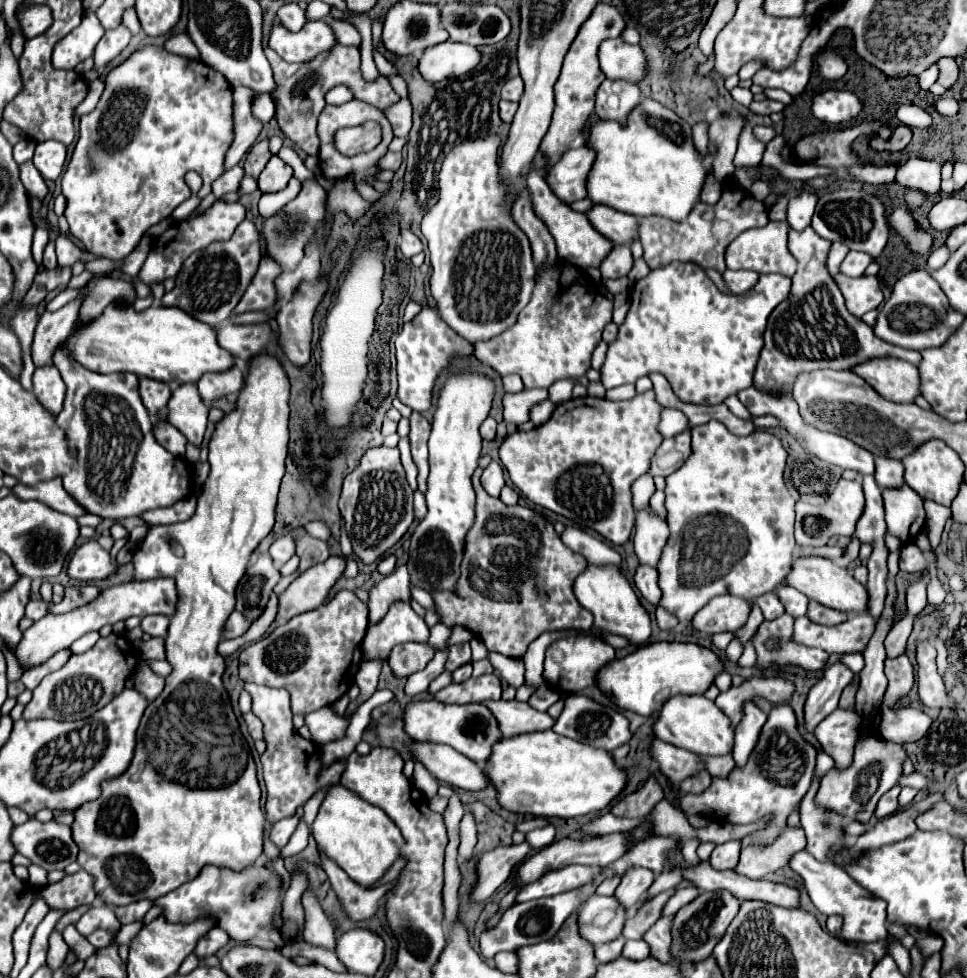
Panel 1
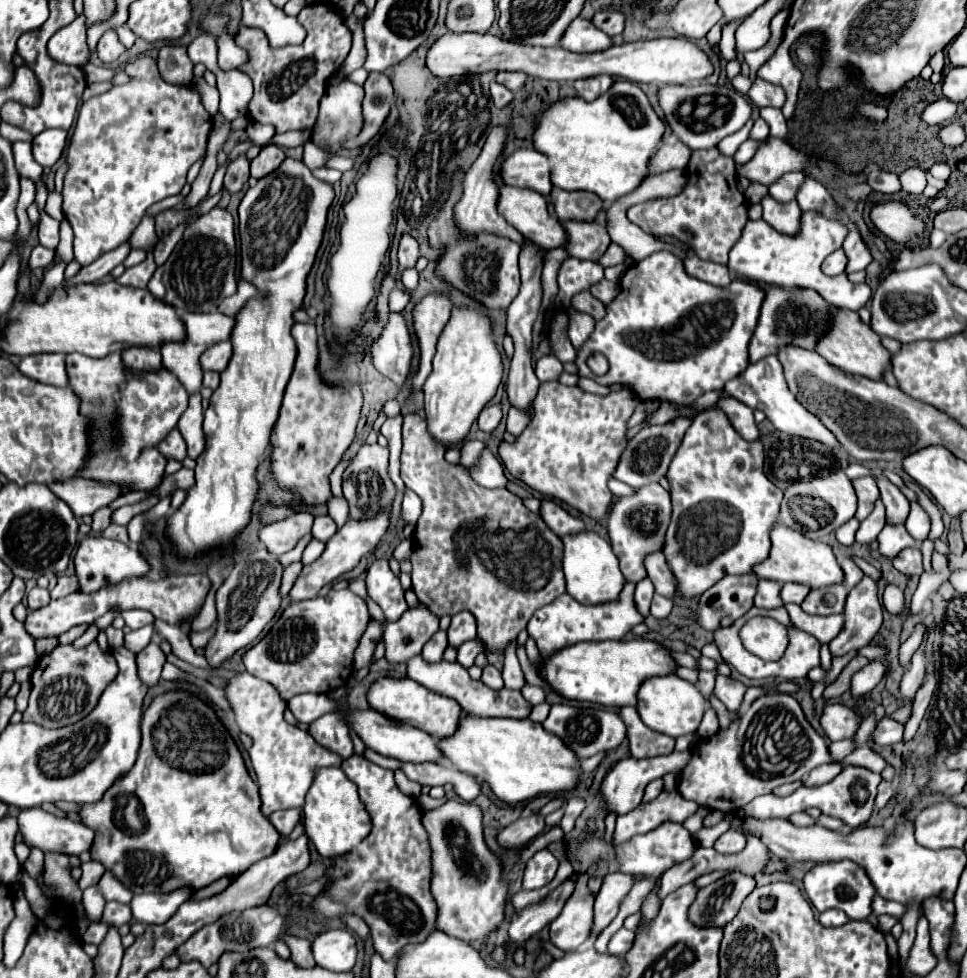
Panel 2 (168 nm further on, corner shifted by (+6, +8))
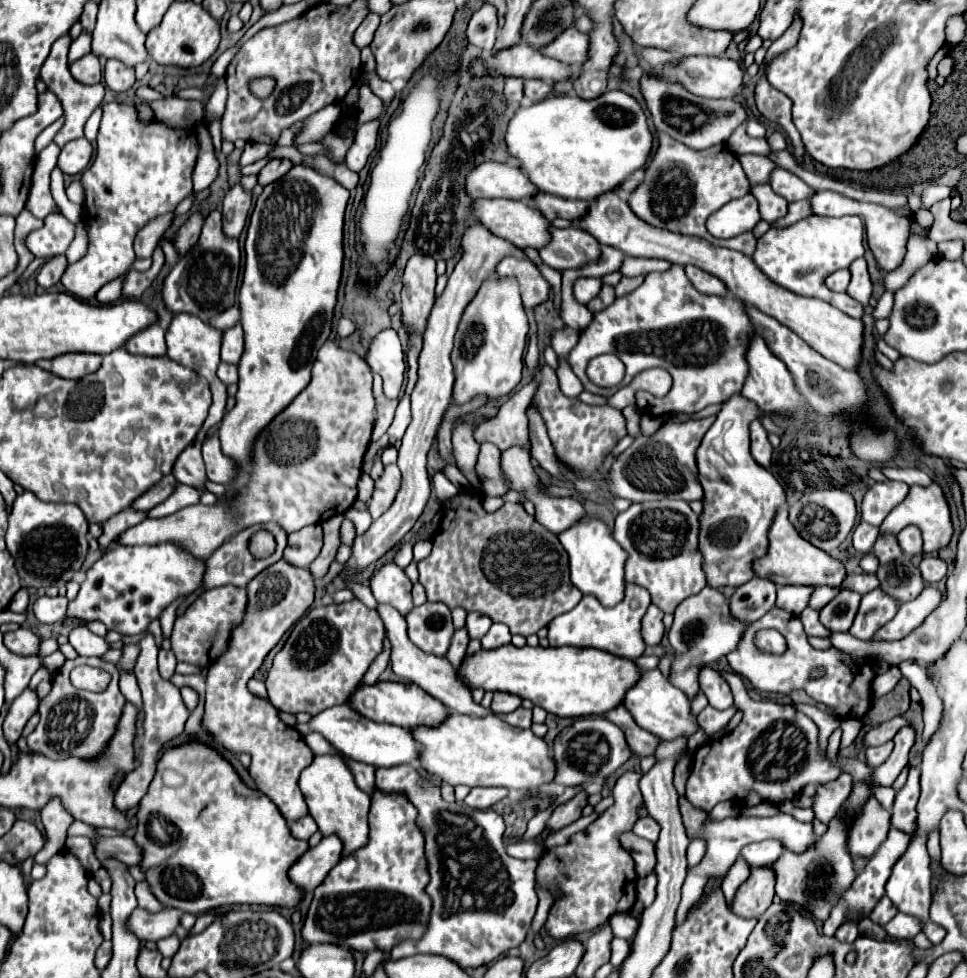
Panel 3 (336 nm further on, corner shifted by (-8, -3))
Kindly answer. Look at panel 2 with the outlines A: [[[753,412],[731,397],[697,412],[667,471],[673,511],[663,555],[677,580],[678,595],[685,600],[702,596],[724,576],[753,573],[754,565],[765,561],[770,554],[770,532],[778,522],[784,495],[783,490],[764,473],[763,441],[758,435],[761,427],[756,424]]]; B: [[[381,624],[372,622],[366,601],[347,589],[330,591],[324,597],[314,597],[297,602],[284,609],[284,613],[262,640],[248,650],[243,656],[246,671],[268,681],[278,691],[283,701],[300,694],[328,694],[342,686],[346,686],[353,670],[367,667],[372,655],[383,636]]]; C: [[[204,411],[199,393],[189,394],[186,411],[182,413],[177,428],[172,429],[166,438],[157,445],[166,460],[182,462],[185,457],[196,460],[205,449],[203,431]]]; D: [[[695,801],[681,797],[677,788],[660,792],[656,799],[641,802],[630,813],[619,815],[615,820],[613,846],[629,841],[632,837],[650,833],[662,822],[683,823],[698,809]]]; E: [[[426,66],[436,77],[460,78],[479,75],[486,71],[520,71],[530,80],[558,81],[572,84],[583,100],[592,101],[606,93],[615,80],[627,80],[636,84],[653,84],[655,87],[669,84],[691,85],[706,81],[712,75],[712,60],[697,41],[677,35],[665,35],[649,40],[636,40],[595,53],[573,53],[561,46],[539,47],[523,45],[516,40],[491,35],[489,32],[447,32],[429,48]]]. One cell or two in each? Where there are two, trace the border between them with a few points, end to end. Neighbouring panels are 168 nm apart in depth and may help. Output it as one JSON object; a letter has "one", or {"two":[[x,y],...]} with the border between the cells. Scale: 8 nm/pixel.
{"A":{"two":[[717,404],[727,416],[733,428],[743,438],[751,441],[760,439]]},"B":{"two":[[372,622],[366,626],[353,653],[353,669]]},"C":{"two":[[177,428],[186,445],[187,456]]},"D":"one","E":{"two":[[613,79],[607,74],[596,74],[594,76],[578,78],[571,83]]}}

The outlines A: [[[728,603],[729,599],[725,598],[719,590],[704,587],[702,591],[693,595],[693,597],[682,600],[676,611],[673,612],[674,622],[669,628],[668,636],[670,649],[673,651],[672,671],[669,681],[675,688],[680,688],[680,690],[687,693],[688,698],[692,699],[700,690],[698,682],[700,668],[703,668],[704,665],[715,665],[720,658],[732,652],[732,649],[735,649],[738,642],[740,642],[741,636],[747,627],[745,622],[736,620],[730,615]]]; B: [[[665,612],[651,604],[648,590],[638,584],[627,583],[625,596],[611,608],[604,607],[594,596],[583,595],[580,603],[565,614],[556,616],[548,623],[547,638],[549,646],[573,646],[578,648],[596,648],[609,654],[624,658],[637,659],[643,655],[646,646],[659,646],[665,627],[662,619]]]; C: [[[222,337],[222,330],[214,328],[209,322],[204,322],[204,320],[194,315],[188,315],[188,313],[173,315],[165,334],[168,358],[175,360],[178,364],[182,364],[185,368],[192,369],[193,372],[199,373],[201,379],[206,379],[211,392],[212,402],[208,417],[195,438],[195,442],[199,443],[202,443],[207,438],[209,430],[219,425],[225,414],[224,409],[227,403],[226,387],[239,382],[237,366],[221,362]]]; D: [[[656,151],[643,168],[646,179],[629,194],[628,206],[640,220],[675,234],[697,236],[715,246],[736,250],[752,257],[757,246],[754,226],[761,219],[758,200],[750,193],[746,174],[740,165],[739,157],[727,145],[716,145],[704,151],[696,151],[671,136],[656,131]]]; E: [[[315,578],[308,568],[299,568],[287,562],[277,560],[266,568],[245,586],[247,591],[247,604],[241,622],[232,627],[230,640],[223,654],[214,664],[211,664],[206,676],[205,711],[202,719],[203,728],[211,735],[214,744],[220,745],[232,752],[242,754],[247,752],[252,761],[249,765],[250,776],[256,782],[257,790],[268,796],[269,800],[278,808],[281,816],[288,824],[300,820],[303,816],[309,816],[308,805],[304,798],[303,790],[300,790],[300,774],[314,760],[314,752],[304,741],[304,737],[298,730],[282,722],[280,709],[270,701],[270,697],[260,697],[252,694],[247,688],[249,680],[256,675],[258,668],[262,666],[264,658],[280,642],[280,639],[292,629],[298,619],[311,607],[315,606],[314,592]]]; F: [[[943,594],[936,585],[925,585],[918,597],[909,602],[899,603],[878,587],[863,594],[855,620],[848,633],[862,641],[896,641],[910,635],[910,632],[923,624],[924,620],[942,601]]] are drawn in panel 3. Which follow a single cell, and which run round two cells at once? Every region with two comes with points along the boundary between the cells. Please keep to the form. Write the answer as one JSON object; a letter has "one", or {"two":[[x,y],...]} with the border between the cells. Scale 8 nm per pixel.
{"A":"one","B":{"two":[[650,602],[640,622],[641,635],[647,645]]},"C":{"two":[[221,362],[217,367],[216,374],[226,386]]},"D":{"two":[[749,193],[714,211],[706,220],[706,228],[715,237],[723,238],[752,230]]},"E":"one","F":{"two":[[900,604],[891,619],[873,636],[873,640]]}}

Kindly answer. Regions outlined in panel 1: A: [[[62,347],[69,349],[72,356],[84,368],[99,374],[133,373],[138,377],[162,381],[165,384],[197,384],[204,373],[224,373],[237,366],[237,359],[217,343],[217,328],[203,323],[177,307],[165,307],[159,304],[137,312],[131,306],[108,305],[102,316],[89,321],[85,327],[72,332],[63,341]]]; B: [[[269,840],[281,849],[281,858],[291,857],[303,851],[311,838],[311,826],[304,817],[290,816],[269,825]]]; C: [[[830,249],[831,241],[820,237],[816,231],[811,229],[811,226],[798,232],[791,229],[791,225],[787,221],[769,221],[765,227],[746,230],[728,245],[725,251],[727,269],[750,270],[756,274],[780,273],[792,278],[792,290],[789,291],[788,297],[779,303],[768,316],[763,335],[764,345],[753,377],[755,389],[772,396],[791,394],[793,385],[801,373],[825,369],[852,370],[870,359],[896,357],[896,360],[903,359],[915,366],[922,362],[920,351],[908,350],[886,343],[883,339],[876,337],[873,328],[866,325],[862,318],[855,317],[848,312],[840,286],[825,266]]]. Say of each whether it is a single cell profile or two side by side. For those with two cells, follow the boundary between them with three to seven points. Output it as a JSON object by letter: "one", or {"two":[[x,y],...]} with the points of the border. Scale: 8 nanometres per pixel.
{"A":"one","B":{"two":[[299,819],[287,843],[281,849]]},"C":{"two":[[791,229],[788,232],[788,250],[796,262],[796,269],[791,277]]}}

